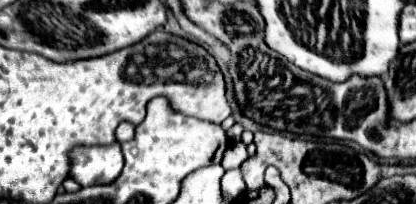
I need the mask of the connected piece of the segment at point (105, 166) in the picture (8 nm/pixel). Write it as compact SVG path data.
M120 144L110 146L76 146L70 154L70 176L80 186L108 184L122 172L124 158Z

